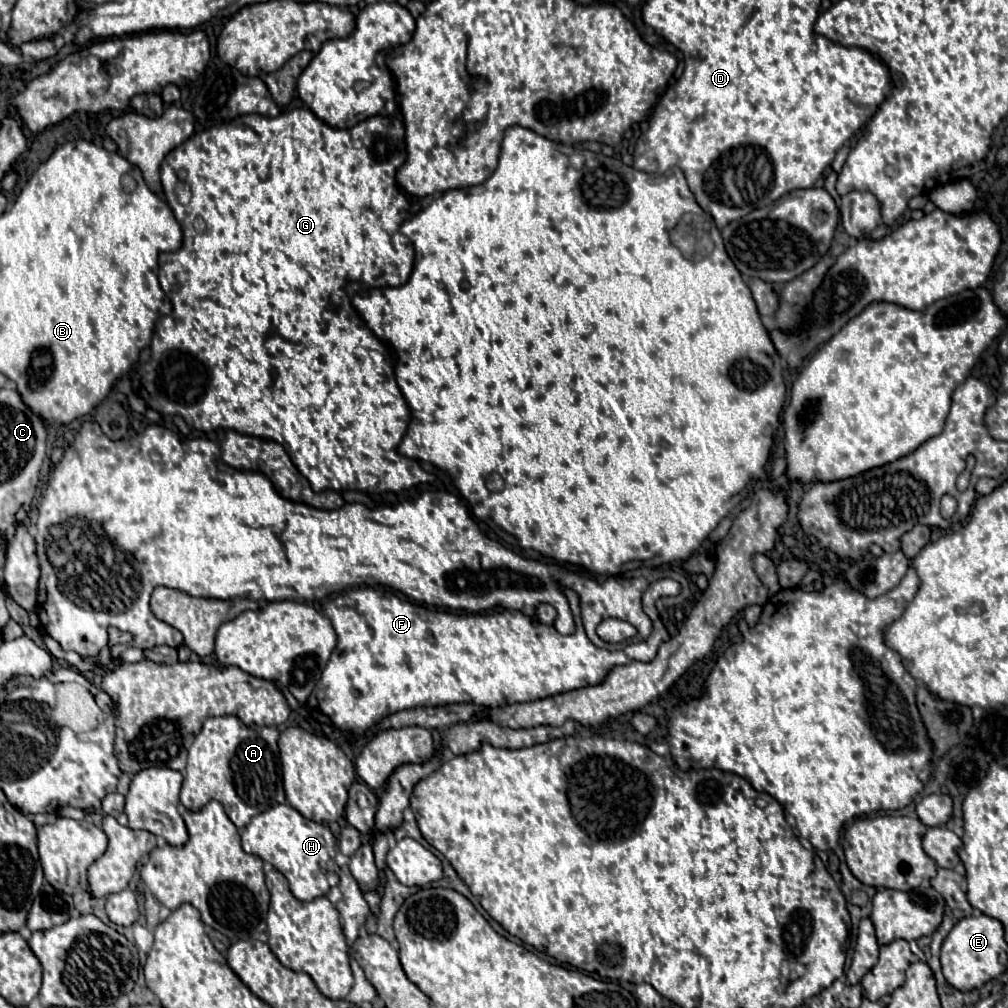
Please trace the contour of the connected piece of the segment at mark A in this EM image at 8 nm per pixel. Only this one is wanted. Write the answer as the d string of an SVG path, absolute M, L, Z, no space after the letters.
M211 717L203 723L189 747L181 805L199 811L209 801L219 801L237 829L247 827L251 817L285 803L283 773L279 761L277 727L243 725L237 717Z

